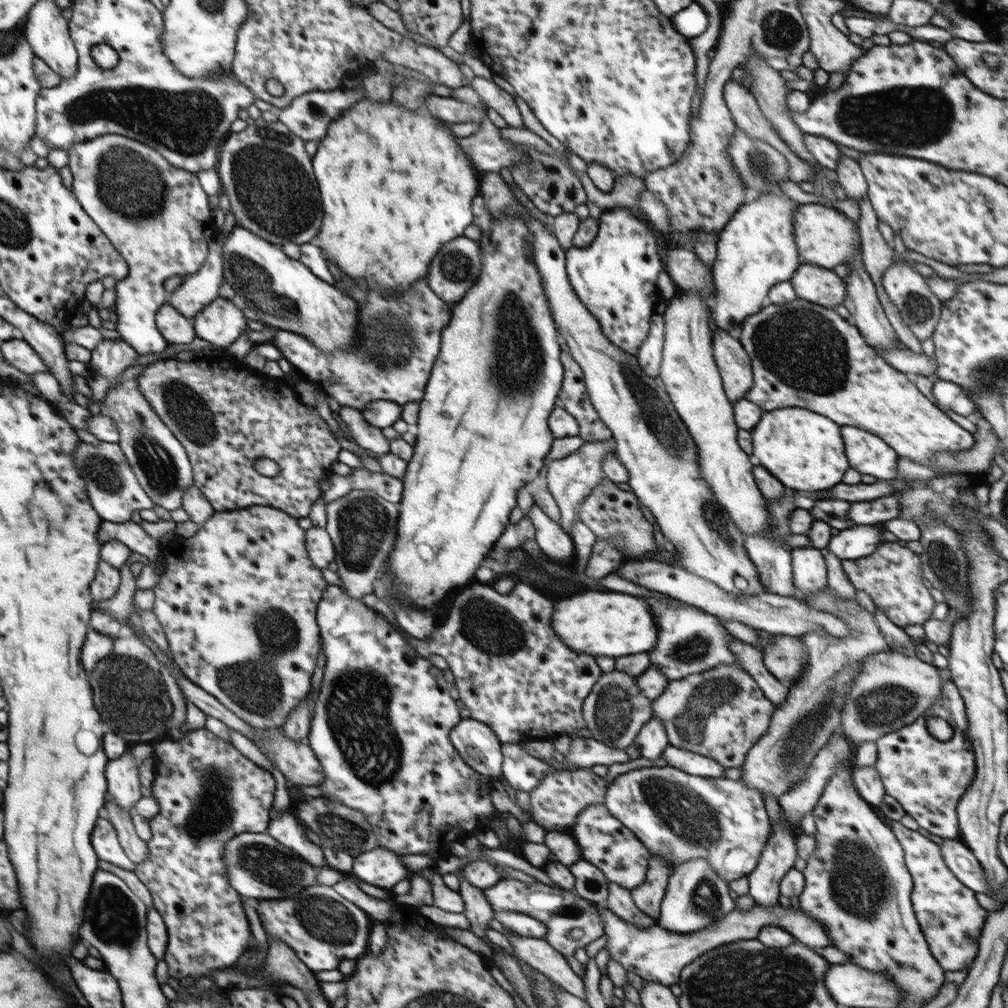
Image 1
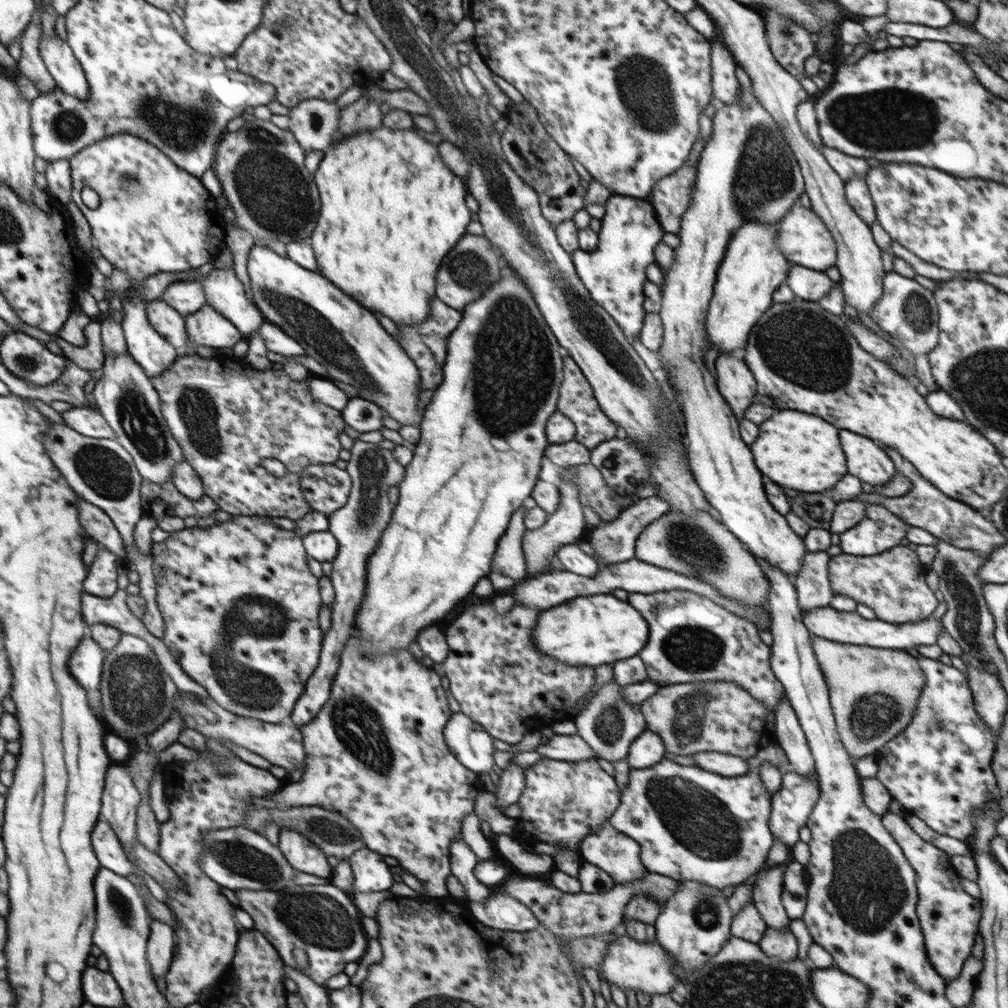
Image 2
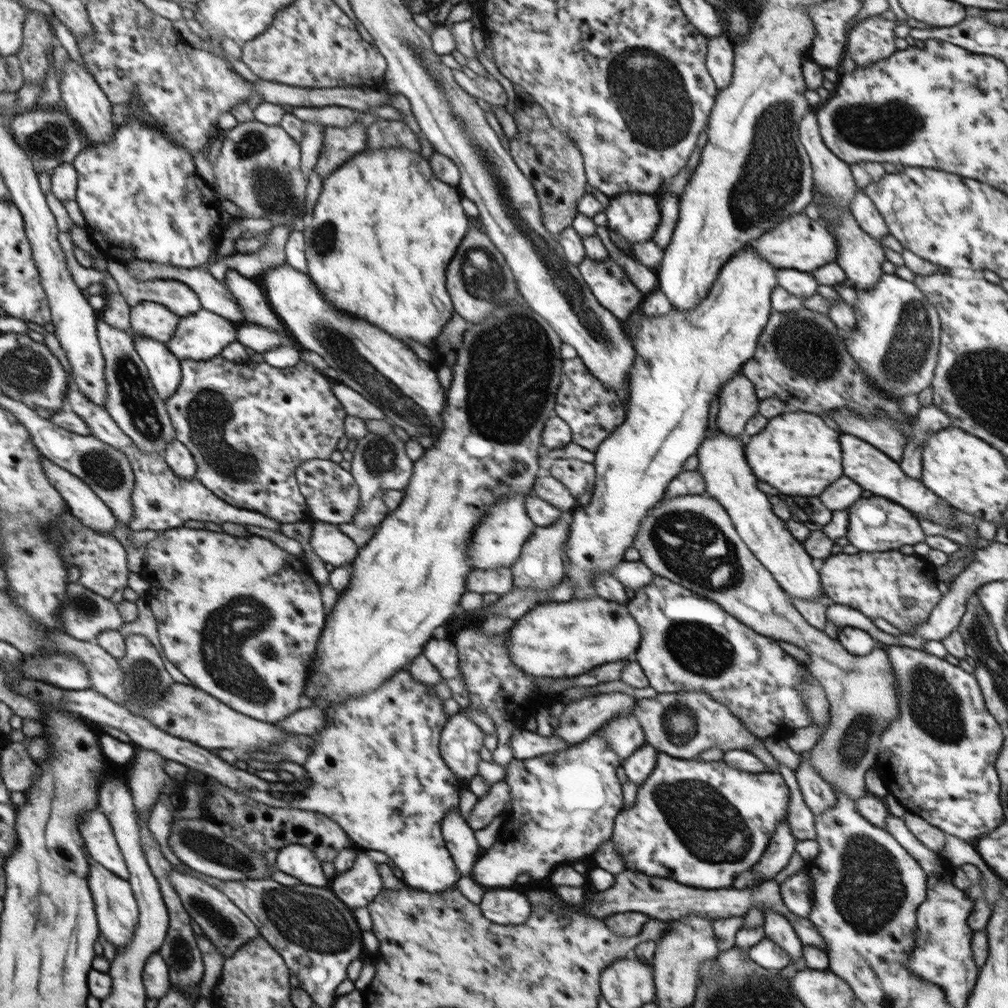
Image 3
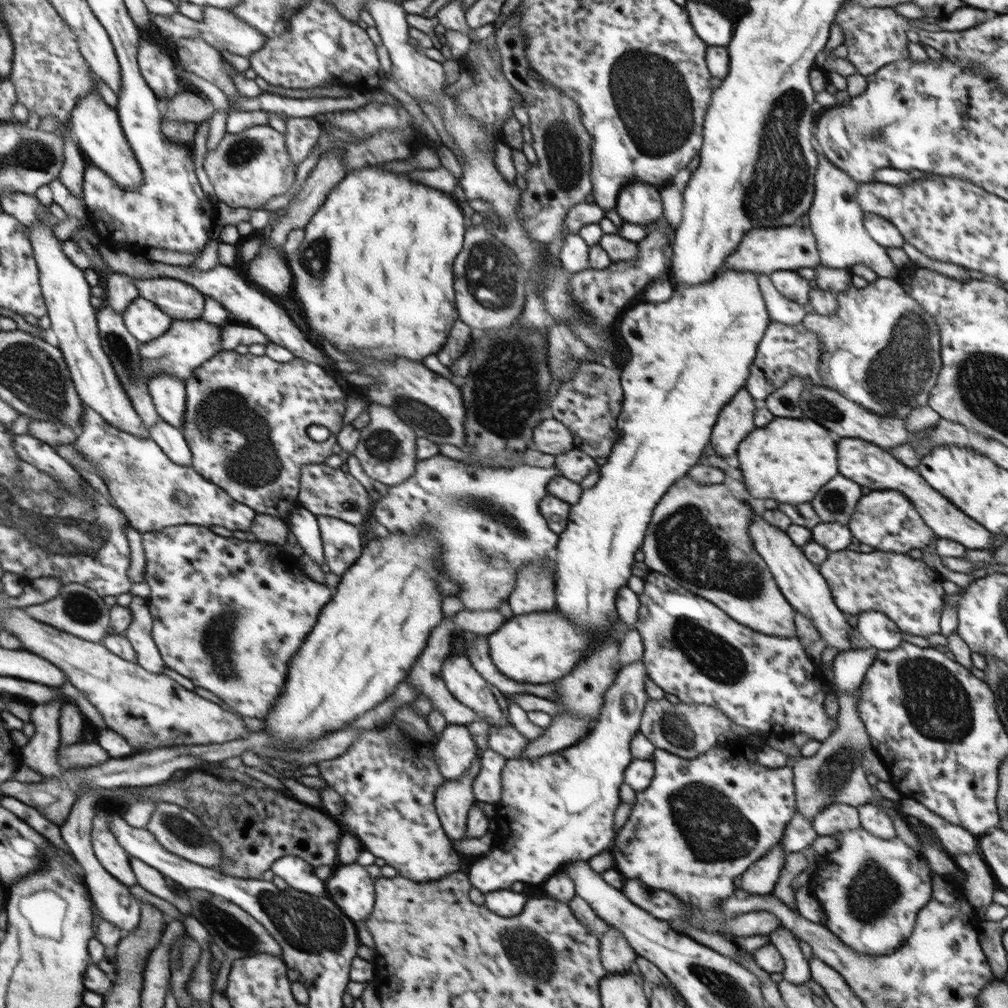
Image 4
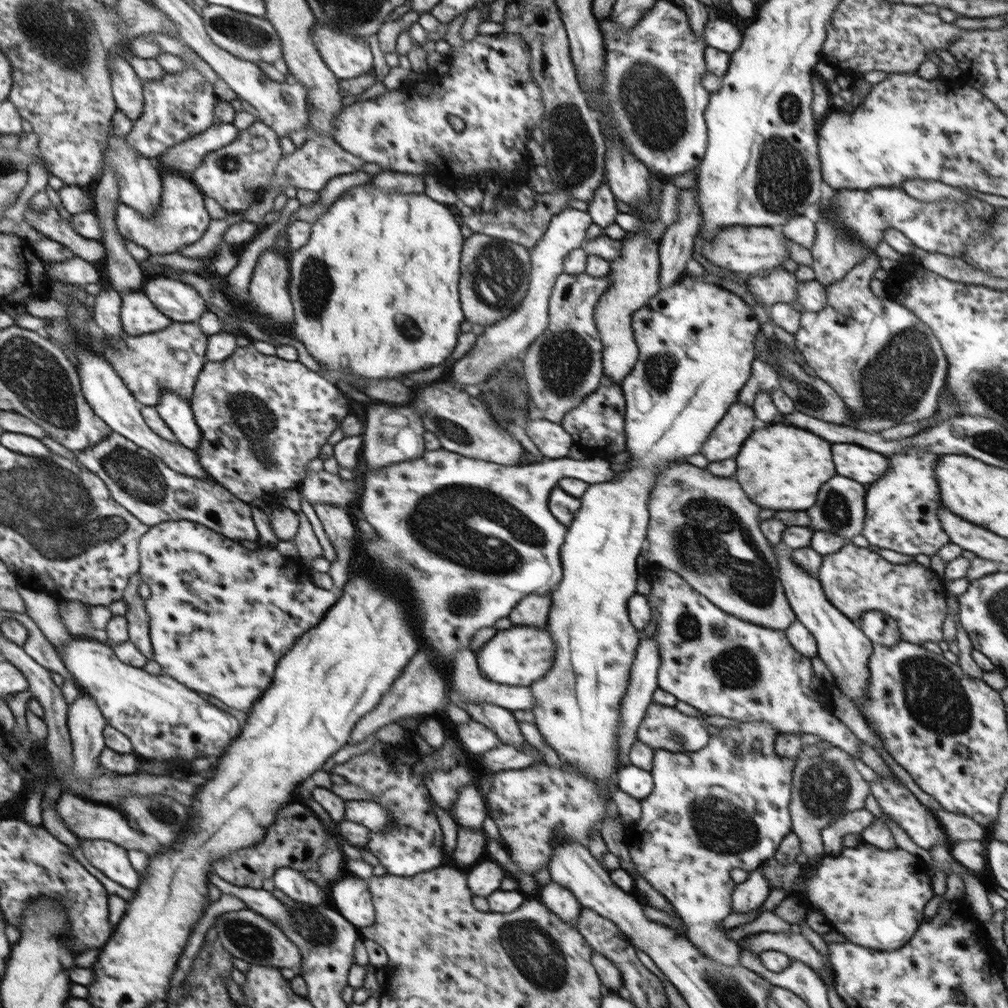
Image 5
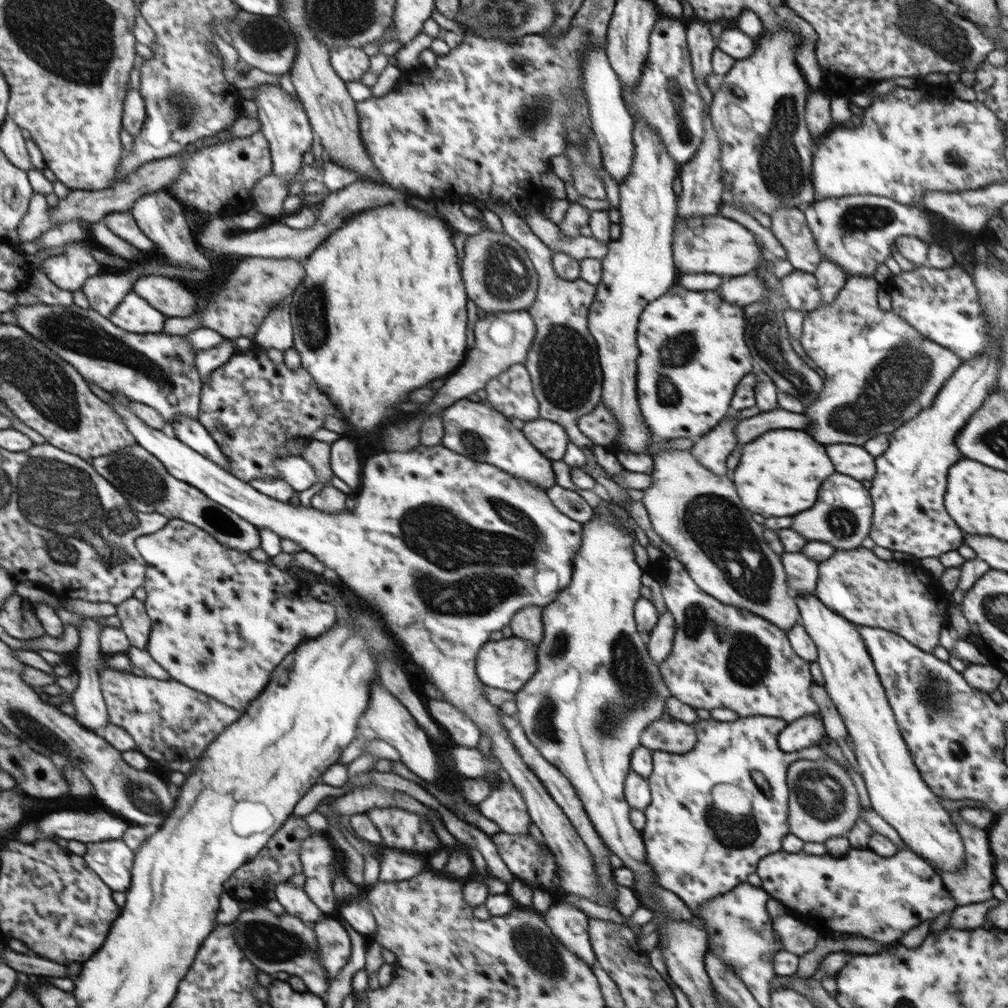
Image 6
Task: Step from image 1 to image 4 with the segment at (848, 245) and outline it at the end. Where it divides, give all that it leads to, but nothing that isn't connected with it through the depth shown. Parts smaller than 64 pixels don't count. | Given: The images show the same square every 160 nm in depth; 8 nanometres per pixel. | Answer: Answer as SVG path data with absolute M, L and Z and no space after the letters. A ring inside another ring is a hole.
M798 223L784 228L752 228L745 232L737 249L724 259L725 269L743 270L770 275L776 271L795 271L798 268L813 268L819 264L816 239L810 227Z

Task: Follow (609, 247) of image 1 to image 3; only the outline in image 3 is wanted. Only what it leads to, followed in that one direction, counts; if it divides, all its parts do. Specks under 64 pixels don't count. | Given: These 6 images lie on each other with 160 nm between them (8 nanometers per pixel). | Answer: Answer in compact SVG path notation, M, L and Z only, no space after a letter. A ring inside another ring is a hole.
M622 193L610 198L607 216L608 230L615 230L632 246L650 241L661 221L661 208L653 194ZM585 257L578 266L596 300L626 323L645 296L630 281L626 271L611 257L602 261Z

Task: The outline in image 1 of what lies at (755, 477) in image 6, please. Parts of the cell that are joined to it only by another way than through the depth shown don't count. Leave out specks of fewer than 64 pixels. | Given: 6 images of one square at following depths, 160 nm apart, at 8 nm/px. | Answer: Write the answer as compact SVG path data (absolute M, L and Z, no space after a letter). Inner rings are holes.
M780 408L768 412L751 430L751 435L757 464L774 474L788 488L808 492L826 490L840 484L844 472L850 468L844 454L840 426L816 412L808 412L804 408Z

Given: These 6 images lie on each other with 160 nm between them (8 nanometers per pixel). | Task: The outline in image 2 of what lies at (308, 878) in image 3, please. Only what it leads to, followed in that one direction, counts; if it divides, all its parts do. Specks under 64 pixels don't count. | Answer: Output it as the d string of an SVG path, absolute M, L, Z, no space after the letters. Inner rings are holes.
M292 829L280 831L278 847L297 872L326 879L332 876L333 868L326 861L327 856L303 834Z

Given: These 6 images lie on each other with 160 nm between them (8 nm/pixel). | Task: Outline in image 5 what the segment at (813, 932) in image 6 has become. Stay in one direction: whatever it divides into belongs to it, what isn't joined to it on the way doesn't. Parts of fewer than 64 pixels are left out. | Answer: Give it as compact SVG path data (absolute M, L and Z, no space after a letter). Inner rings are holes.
M793 927L788 932L759 932L742 939L742 948L760 955L762 951L776 950L786 954L790 959L804 962L814 970L830 991L836 992L835 978L831 969L824 967L824 959L820 952L810 944L810 941L800 932L799 927Z

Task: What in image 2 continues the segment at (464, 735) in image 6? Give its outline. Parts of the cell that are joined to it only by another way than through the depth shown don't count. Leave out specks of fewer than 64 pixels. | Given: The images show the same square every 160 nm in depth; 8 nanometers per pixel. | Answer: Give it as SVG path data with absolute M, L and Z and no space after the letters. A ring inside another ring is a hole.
M577 734L554 735L546 744L540 743L537 750L542 757L566 762L580 762L597 758L592 747Z

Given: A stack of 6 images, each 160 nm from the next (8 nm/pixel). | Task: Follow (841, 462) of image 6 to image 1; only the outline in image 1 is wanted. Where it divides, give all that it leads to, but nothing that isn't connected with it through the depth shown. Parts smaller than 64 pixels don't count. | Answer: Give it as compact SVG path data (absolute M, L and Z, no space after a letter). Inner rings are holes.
M854 426L842 428L842 438L848 462L860 474L886 481L897 478L899 456L881 438Z

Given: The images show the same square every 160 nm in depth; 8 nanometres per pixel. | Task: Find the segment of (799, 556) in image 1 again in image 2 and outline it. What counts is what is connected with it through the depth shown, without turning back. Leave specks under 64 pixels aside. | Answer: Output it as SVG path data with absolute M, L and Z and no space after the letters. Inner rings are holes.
M806 552L802 557L801 571L794 578L797 601L802 611L828 607L833 599L828 565L831 557L827 552Z

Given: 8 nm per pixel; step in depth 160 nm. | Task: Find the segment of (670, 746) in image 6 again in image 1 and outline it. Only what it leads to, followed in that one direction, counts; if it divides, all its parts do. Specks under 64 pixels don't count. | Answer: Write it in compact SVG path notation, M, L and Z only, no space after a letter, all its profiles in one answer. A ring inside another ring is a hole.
M719 664L706 672L672 680L664 692L651 703L653 716L664 724L670 745L712 758L727 769L743 766L750 748L766 734L776 709L775 704L766 698L762 689L744 668L733 664Z

